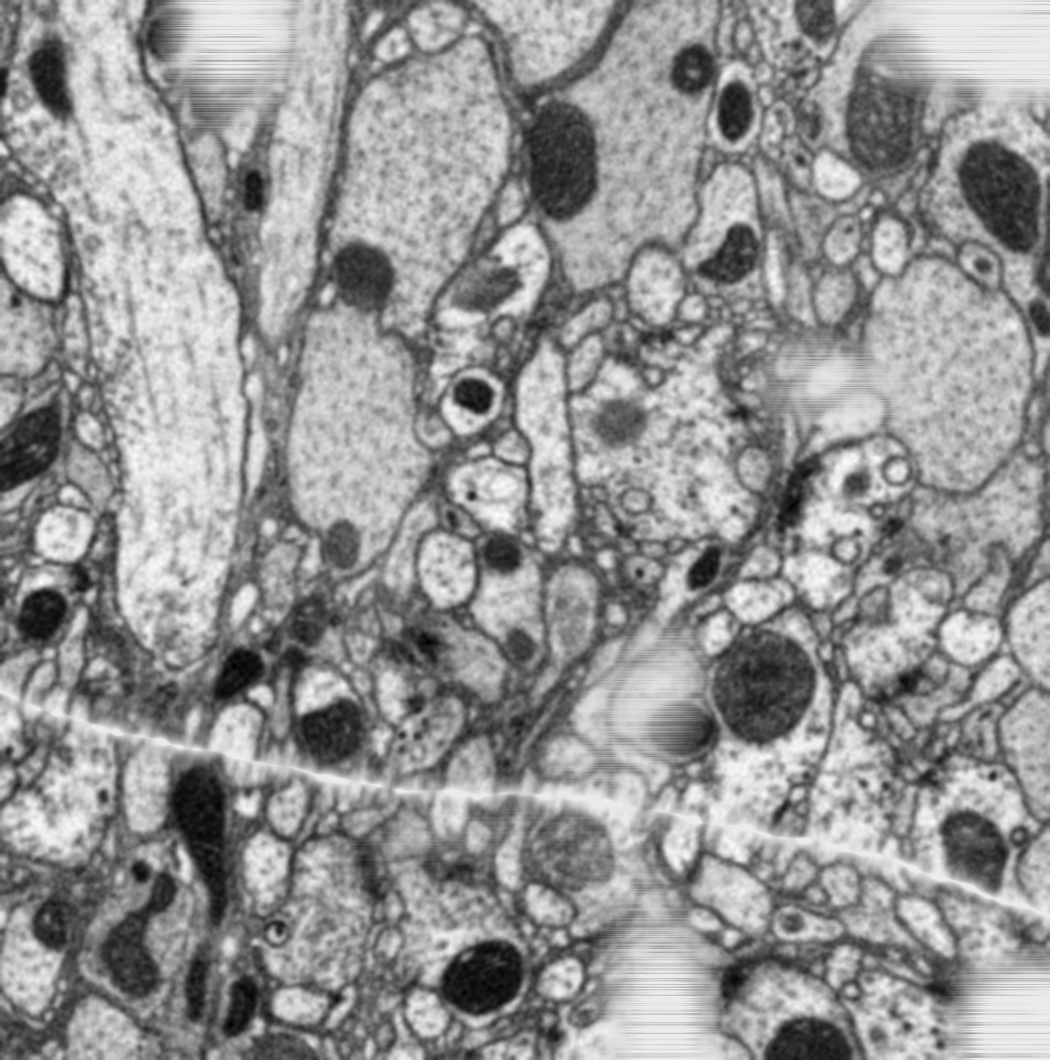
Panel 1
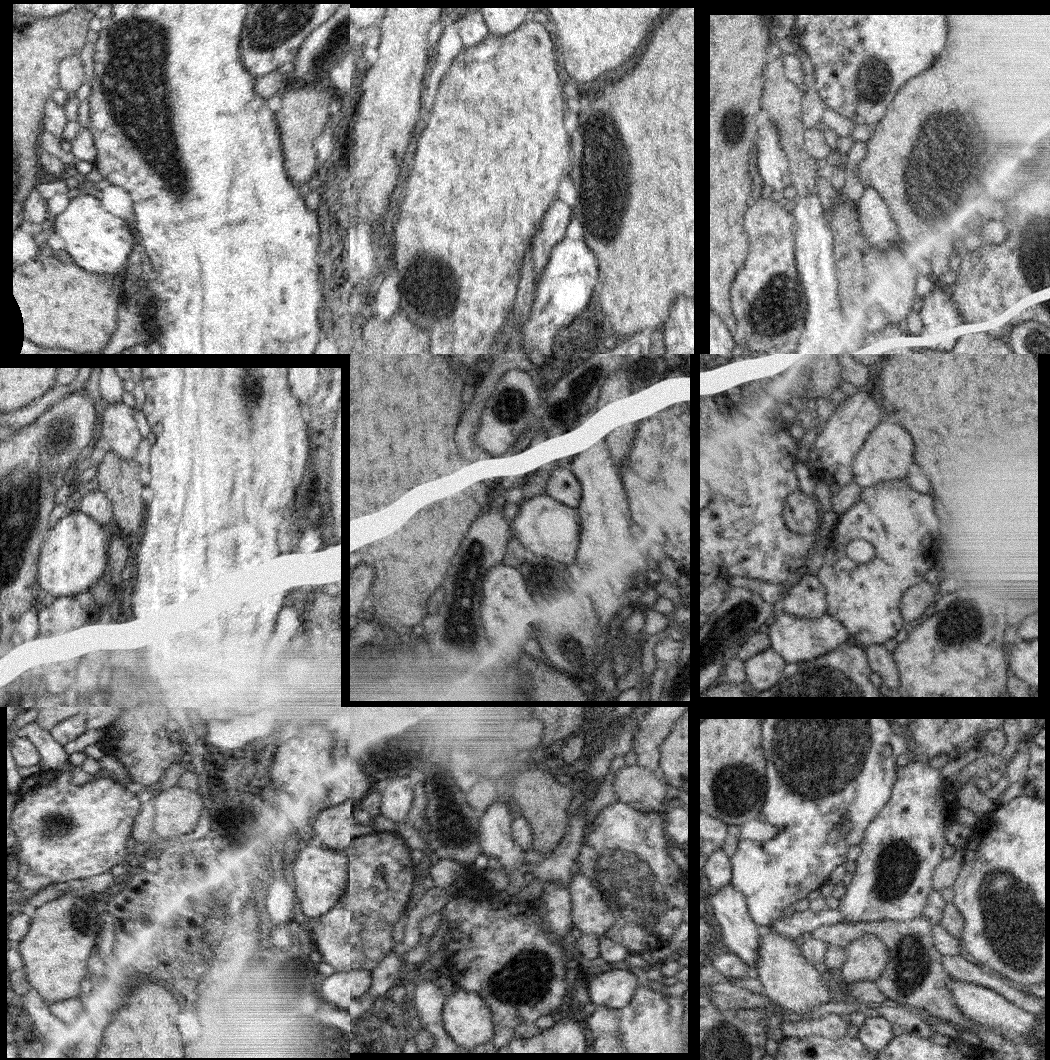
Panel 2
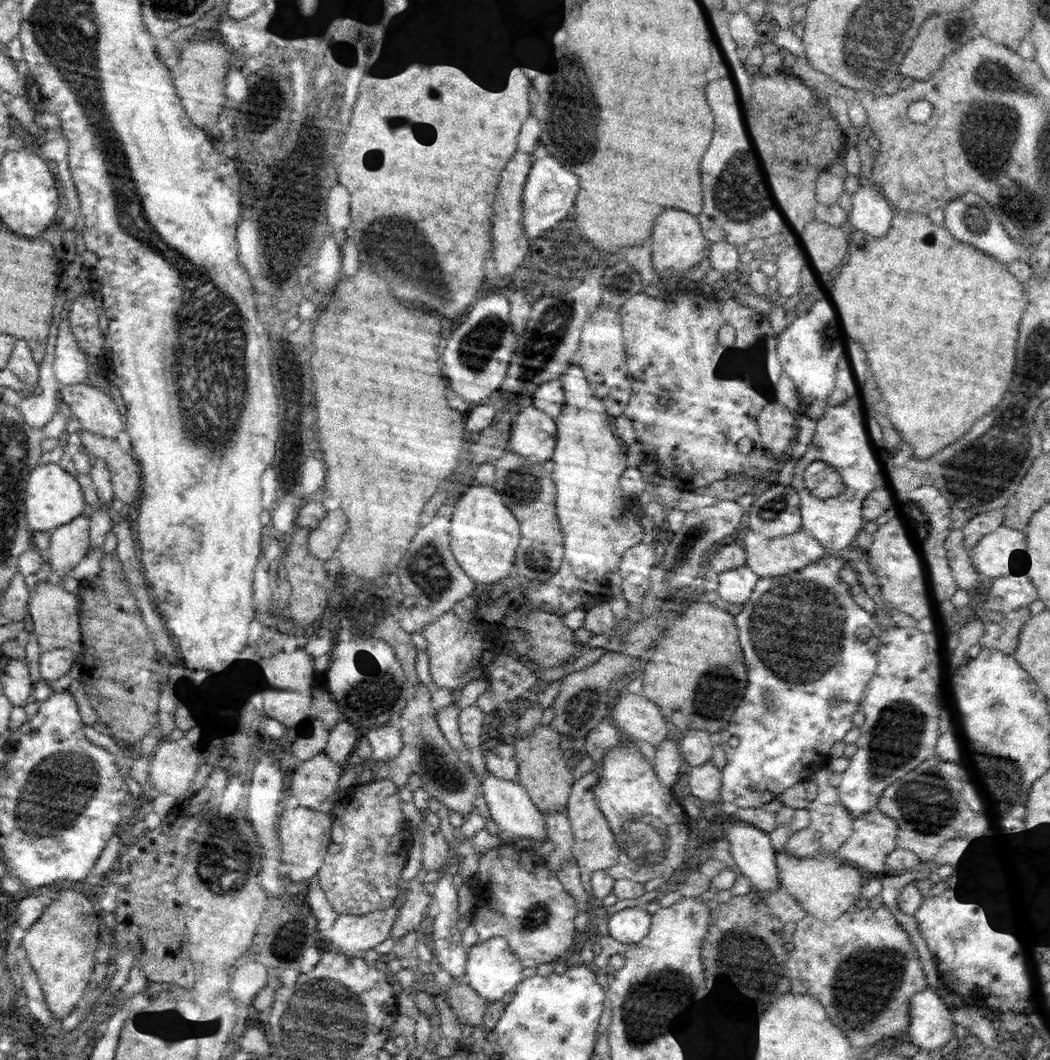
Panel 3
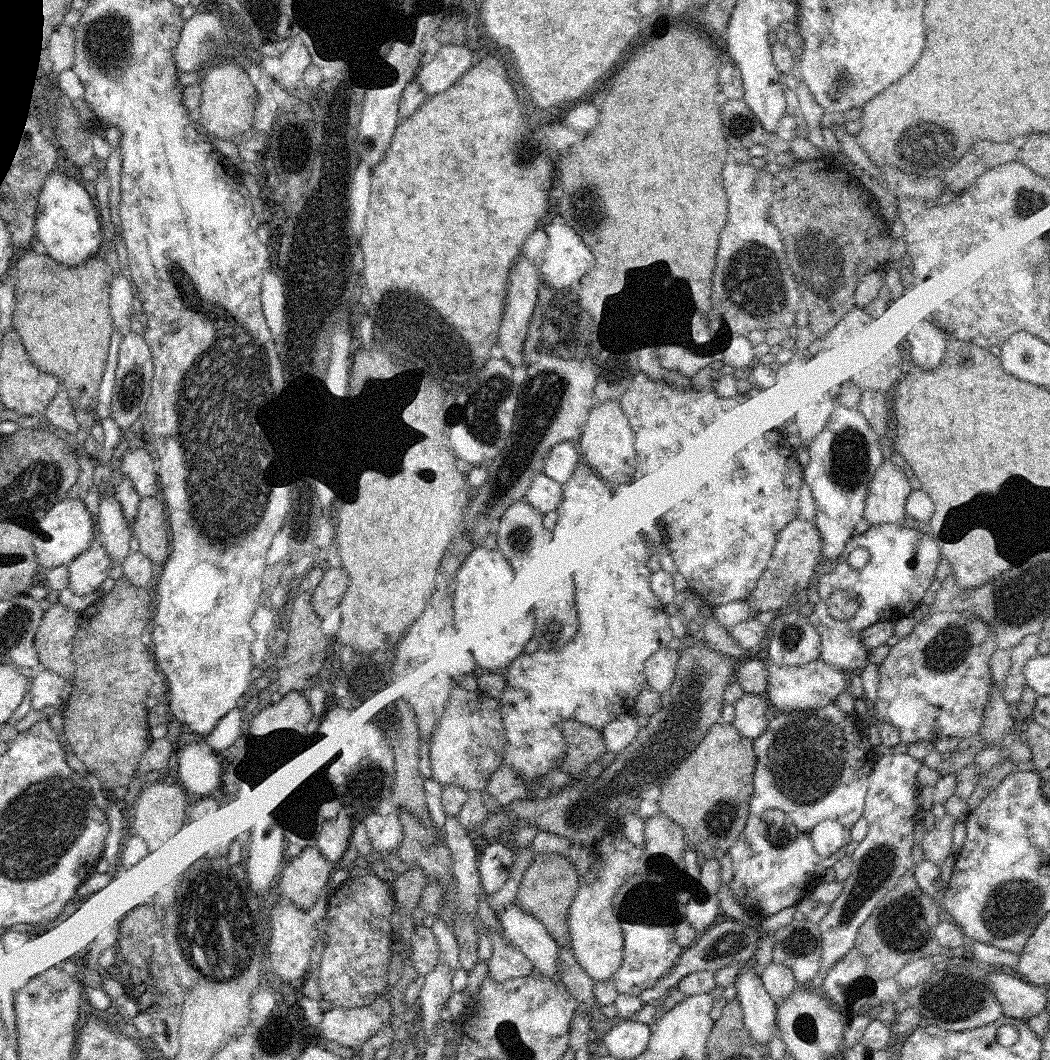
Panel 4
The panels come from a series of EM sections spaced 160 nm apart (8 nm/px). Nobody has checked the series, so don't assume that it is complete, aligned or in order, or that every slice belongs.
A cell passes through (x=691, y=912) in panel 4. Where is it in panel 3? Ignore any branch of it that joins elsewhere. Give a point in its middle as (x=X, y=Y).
(x=705, y=782)

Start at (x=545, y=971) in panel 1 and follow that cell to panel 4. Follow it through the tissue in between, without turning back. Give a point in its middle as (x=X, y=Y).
(x=628, y=1041)

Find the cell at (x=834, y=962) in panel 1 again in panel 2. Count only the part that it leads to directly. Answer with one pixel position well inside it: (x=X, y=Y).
(x=878, y=1032)

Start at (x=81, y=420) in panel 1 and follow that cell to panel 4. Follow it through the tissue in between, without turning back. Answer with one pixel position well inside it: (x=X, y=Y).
(x=135, y=464)

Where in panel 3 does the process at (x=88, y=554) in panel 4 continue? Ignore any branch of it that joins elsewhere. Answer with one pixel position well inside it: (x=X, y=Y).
(x=70, y=544)

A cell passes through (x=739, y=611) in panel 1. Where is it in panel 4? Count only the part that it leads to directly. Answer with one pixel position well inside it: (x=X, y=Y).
(x=816, y=686)

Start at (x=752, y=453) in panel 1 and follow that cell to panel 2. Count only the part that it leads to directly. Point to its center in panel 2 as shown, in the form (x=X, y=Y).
(x=802, y=516)

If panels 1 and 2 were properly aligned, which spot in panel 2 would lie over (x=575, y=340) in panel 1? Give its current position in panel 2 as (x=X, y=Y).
(x=609, y=355)

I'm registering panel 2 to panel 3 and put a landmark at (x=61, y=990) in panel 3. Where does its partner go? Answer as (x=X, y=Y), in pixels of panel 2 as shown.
(x=47, y=996)

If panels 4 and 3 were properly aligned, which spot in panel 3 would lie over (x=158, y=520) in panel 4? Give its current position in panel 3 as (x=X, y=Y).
(x=136, y=471)

